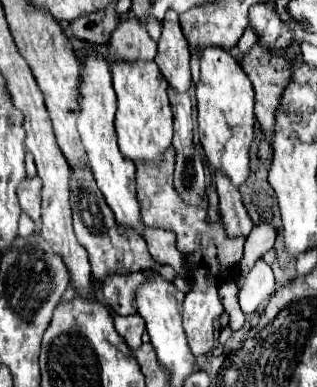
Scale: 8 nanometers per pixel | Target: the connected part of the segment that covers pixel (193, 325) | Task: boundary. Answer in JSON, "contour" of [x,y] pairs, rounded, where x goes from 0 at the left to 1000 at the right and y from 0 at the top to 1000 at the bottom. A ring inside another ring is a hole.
{"contour":[[[536,380],[511,401],[511,421],[486,416],[429,416],[429,514],[448,540],[448,576],[461,587],[530,592],[555,602],[555,643],[587,669],[593,690],[593,731],[599,752],[580,767],[574,788],[574,845],[593,876],[593,897],[606,917],[631,922],[669,907],[675,891],[675,824],[707,809],[700,778],[688,767],[688,742],[707,721],[738,721],[751,700],[732,700],[763,674],[770,612],[719,612],[700,581],[700,561],[681,571],[656,566],[656,525],[637,530],[587,530],[543,473],[555,421],[555,390]]]}

